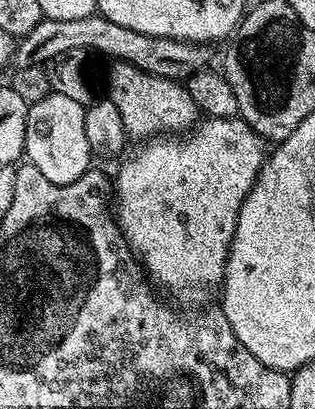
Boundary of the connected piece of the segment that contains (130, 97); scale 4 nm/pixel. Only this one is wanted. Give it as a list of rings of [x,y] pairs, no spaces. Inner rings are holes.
[[[116,62],[111,66],[106,99],[114,102],[122,118],[125,134],[133,141],[136,139],[140,140],[136,142],[144,142],[165,134],[184,134],[197,123],[194,98],[190,98],[187,87],[181,81],[152,75],[148,71],[138,70],[130,63]]]

